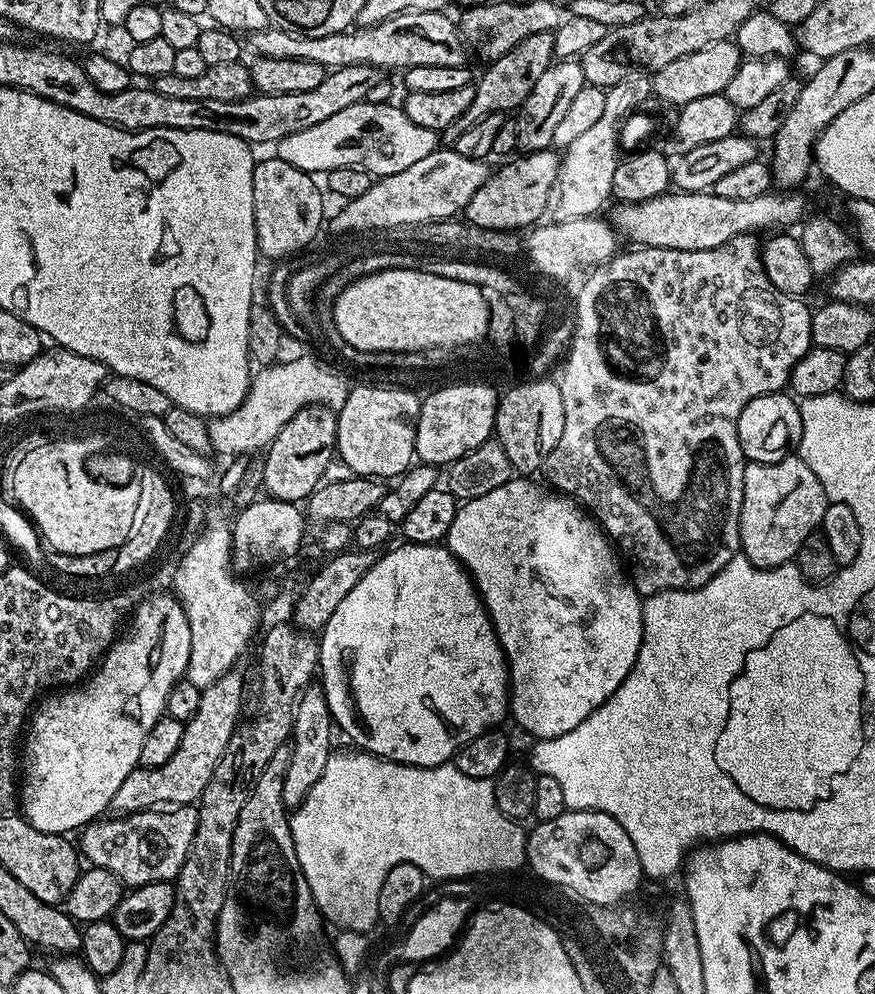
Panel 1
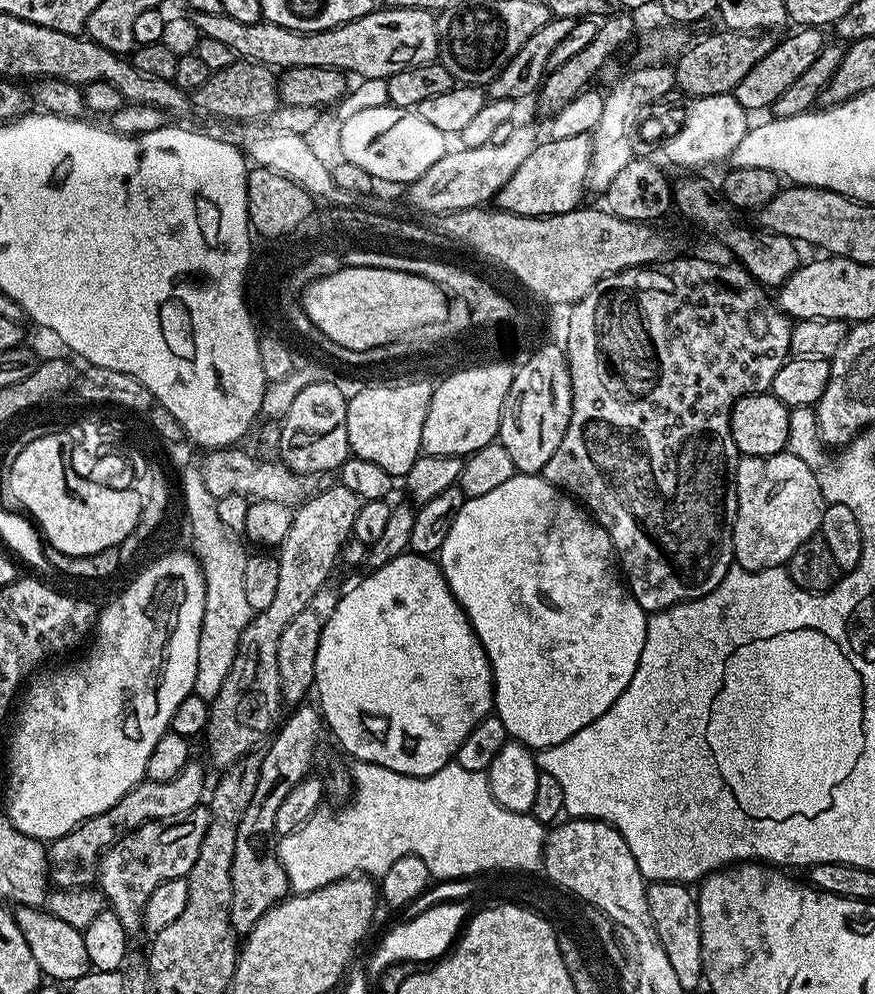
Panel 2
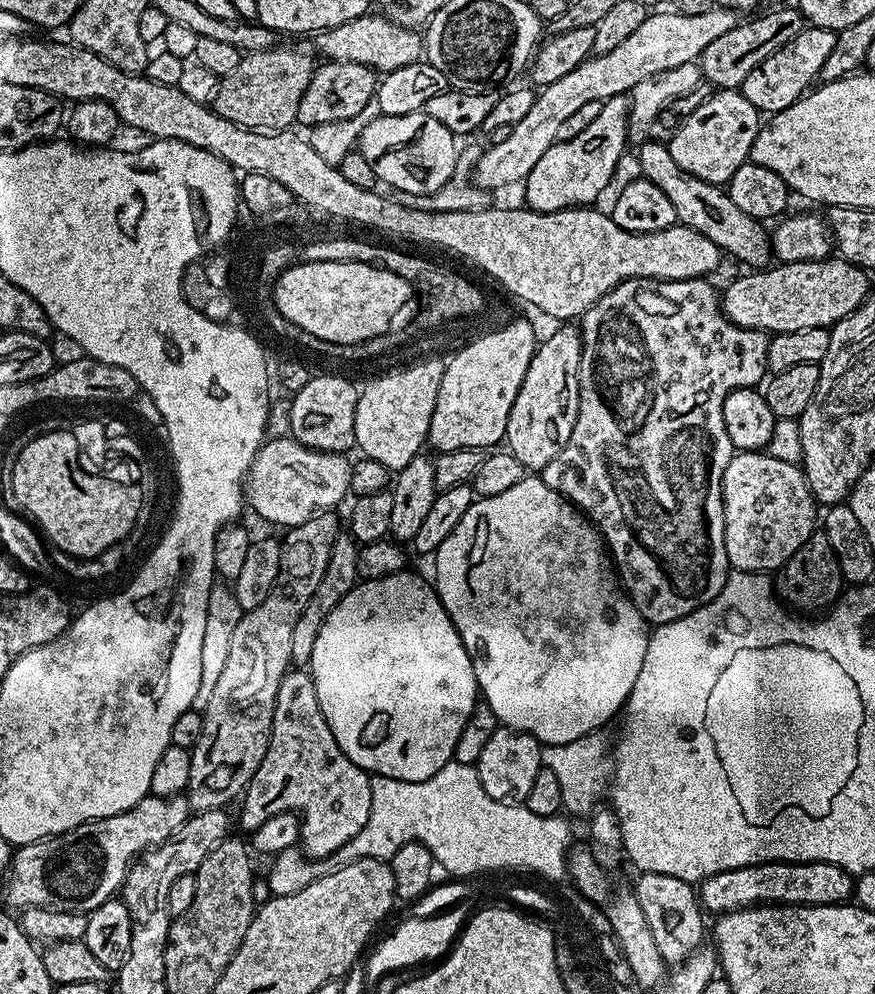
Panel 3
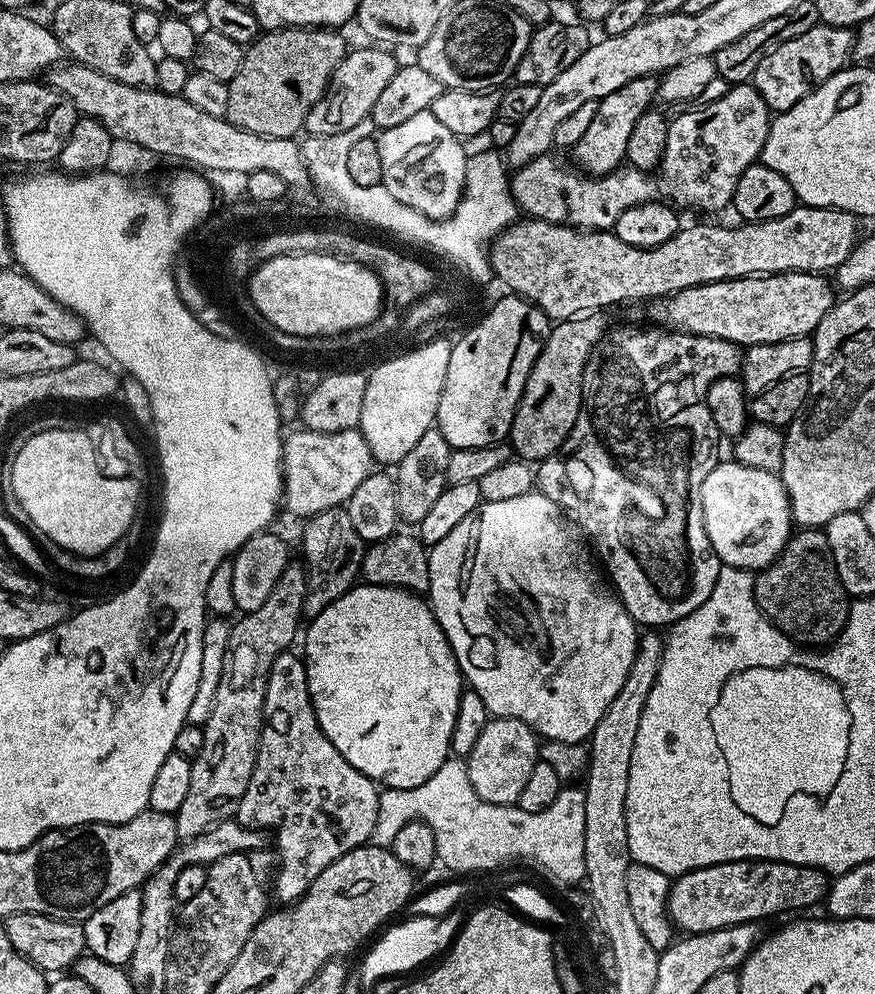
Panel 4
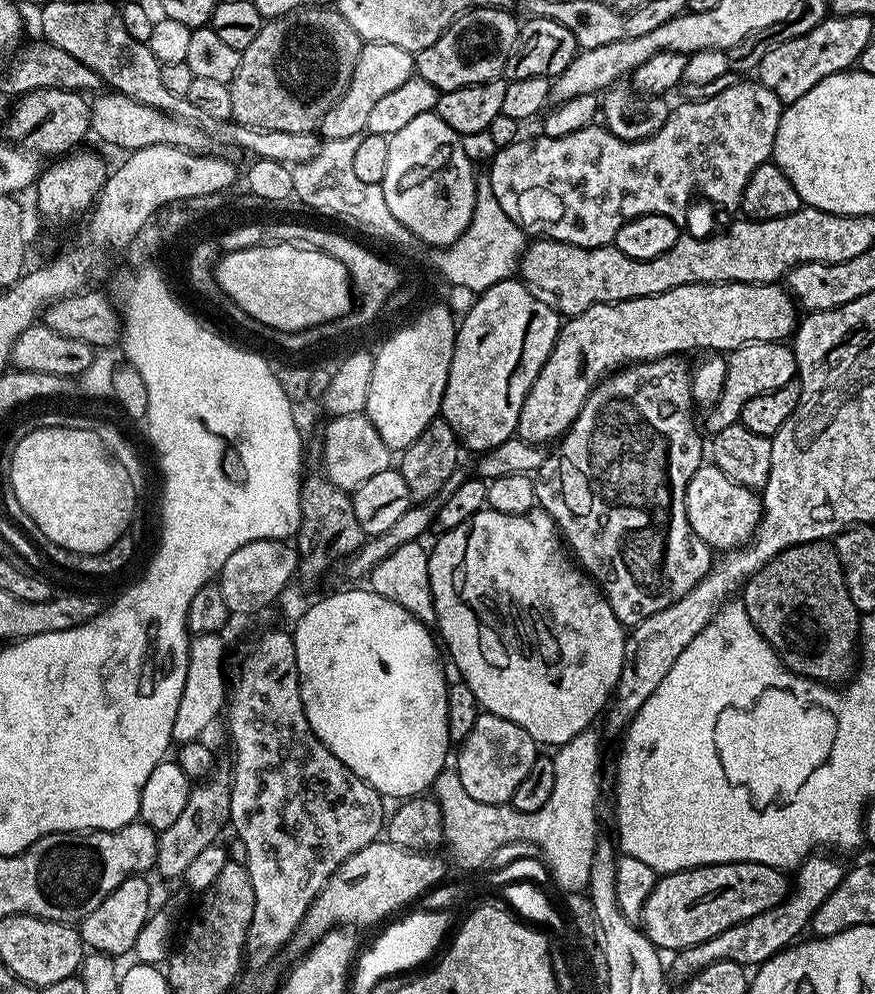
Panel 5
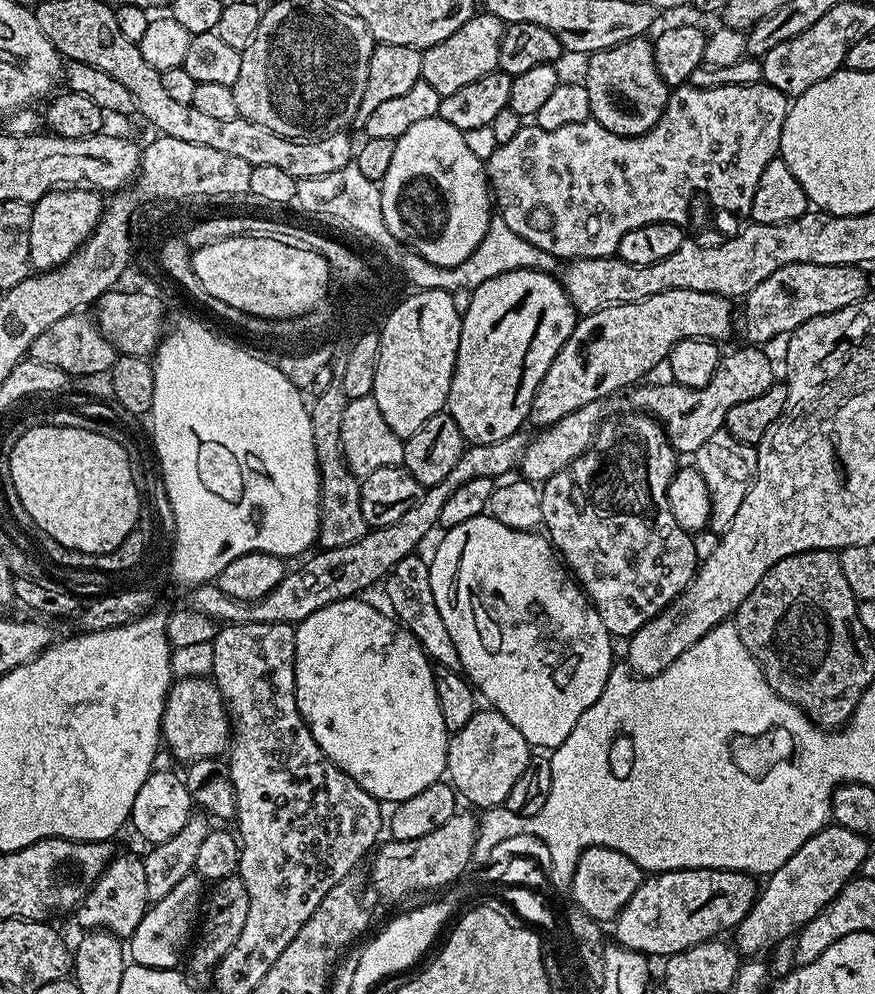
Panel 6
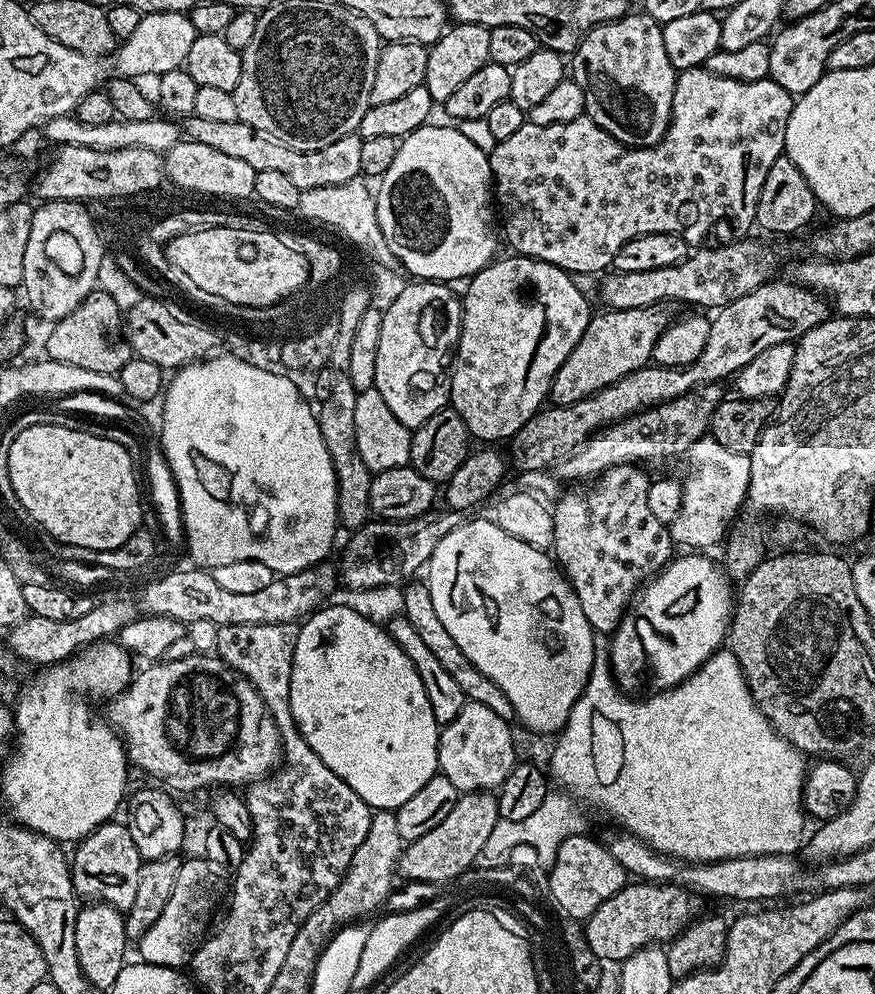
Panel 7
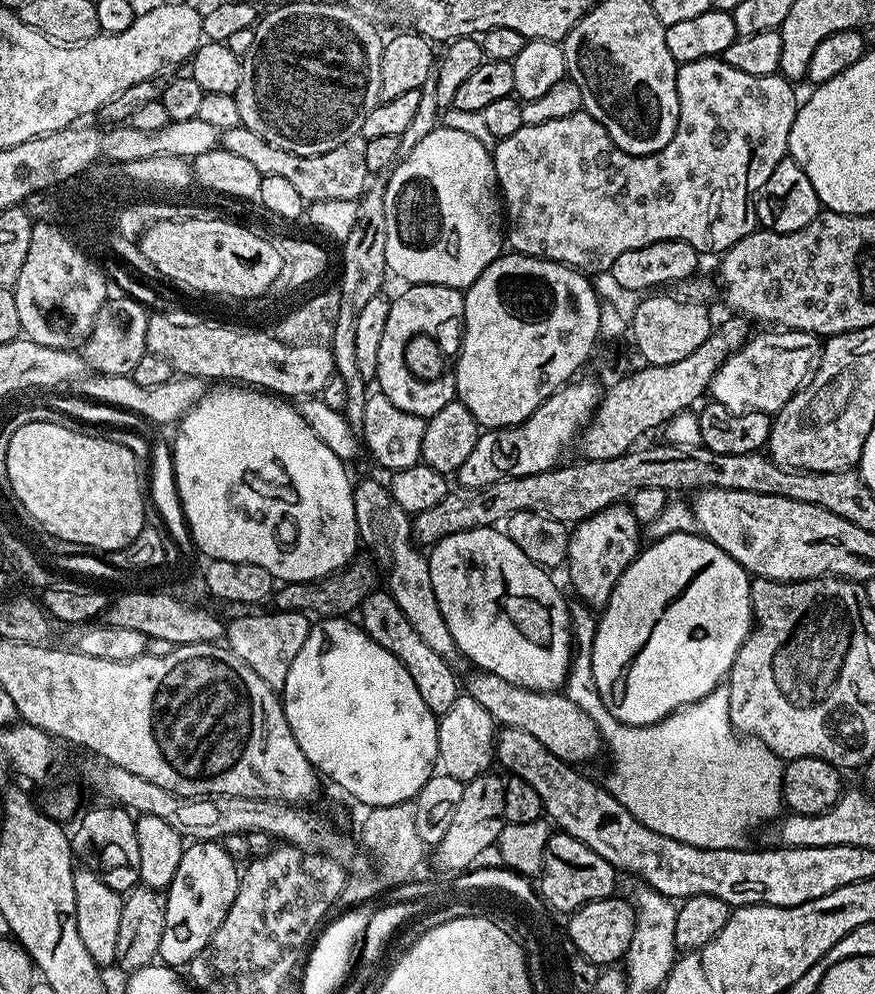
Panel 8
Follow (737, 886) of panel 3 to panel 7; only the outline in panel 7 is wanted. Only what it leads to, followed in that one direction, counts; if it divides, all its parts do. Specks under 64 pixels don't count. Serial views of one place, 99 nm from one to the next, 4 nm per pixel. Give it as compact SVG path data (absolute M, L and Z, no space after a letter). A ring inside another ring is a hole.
M625 883L624 888L606 898L606 902L602 902L602 906L598 906L598 910L594 910L594 914L583 925L588 948L601 962L622 962L638 950L657 942L671 942L701 911L695 899L699 900L689 889L681 888L679 884Z

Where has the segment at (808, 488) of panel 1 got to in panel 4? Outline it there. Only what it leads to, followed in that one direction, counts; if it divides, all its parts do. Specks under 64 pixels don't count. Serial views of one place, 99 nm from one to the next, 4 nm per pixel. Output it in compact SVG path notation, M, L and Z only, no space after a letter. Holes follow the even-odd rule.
M735 458L721 459L714 466L714 470L706 474L706 482L702 482L702 518L706 534L710 538L710 546L714 554L718 554L721 565L729 568L747 568L753 574L770 566L770 562L778 558L788 539L794 535L790 498L779 475L770 470L740 464Z

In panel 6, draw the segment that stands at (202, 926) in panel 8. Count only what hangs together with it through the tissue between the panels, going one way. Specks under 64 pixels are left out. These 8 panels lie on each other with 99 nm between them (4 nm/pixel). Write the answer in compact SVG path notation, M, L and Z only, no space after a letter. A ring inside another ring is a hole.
M193 874L182 878L182 882L178 882L178 886L170 890L170 894L166 894L166 898L155 901L142 918L142 922L138 922L136 933L127 941L126 952L131 963L147 968L176 968L183 956L185 959L186 949L193 939L205 896L205 881Z

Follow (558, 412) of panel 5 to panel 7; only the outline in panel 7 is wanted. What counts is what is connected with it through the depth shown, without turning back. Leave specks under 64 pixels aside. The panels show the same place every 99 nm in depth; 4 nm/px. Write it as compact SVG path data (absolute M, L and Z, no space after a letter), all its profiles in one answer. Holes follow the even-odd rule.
M653 306L634 310L604 310L601 316L593 315L582 338L578 338L578 346L570 350L570 358L566 358L558 374L554 374L551 403L556 406L573 404L626 378L626 374L649 367L654 346L668 329L668 310L664 306Z

